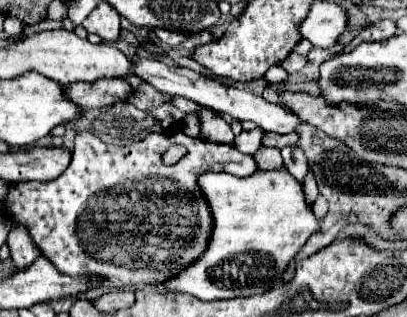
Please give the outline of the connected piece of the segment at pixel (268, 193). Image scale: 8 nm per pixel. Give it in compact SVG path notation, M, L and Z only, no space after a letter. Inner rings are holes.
M284 168L254 172L248 178L208 172L200 176L200 188L214 216L210 246L190 268L164 282L162 290L186 292L200 300L226 300L268 292L274 282L282 280L288 264L298 258L308 238L320 230L320 220L306 202L304 184Z

